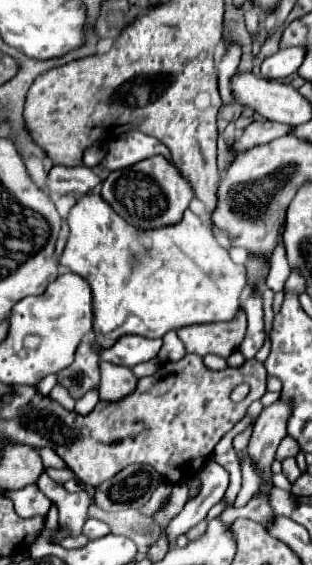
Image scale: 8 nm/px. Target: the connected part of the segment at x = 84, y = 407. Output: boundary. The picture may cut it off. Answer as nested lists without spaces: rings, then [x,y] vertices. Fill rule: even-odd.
[[[89,390],[85,398],[79,398],[79,400],[75,402],[75,412],[77,412],[77,414],[89,414],[89,412],[93,410],[93,406],[97,404],[97,400],[99,400],[97,390]]]

